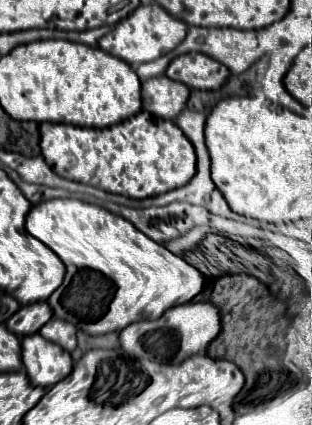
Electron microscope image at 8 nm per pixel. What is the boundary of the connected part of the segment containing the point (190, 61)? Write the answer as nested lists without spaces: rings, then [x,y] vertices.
[[[190,52],[172,60],[166,76],[194,90],[218,90],[226,84],[230,70],[226,70],[224,64],[206,54]]]

